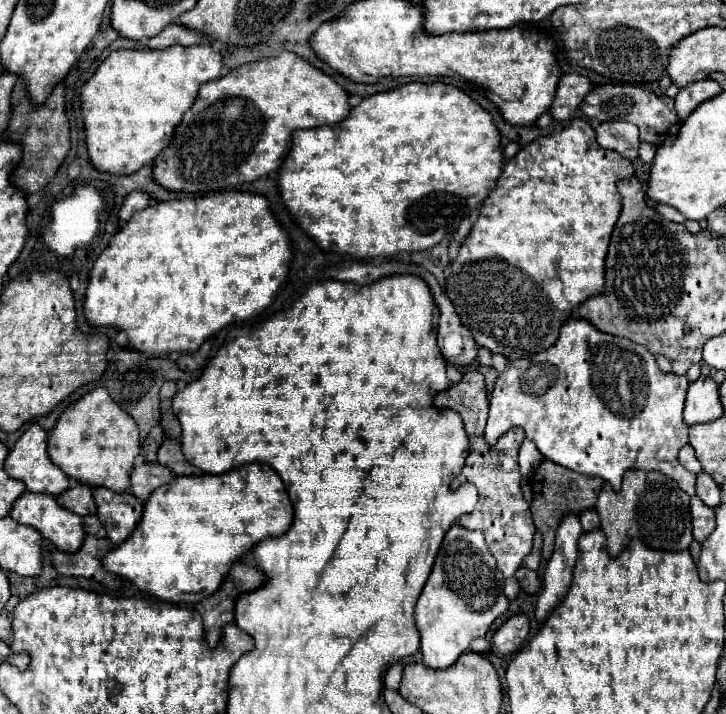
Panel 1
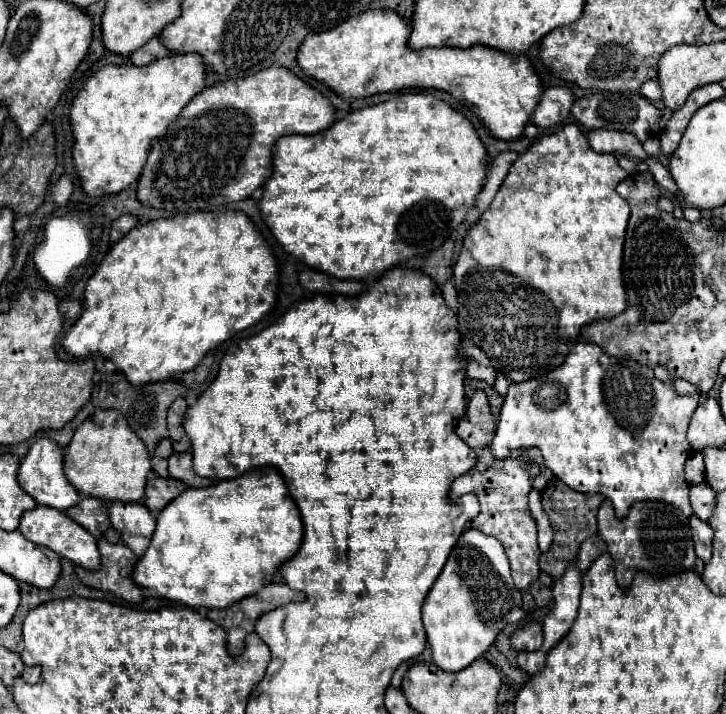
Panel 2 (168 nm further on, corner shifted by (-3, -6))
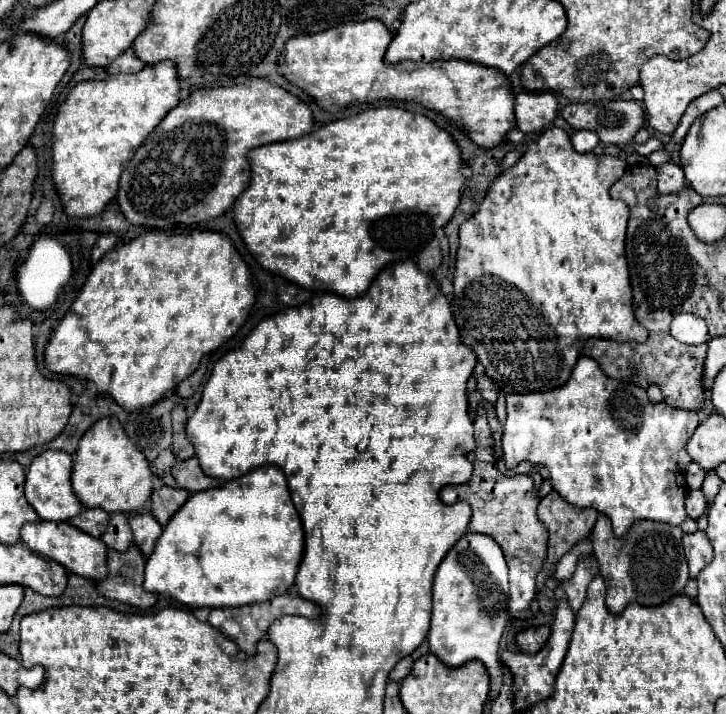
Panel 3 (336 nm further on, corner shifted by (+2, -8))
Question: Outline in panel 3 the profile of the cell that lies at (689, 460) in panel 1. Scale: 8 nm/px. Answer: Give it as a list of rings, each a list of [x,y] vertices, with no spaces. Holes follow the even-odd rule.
[[[691,463],[685,471],[685,481],[687,481],[689,489],[701,489],[703,479],[705,479],[705,471],[697,463]]]

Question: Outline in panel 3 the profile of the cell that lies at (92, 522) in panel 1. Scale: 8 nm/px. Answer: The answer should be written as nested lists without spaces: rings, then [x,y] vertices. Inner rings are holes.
[[[115,513],[111,515],[111,523],[105,531],[105,535],[101,537],[103,543],[109,549],[117,549],[117,551],[125,551],[131,543],[133,543],[133,533],[131,533],[131,525],[129,525],[131,517],[125,513]]]

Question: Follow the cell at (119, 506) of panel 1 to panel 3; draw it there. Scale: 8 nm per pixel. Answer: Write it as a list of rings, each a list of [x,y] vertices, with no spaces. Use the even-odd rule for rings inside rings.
[[[143,511],[131,519],[131,529],[133,529],[133,543],[143,551],[145,557],[149,557],[153,553],[157,539],[161,537],[163,527],[157,523],[157,519],[153,519],[151,513]]]

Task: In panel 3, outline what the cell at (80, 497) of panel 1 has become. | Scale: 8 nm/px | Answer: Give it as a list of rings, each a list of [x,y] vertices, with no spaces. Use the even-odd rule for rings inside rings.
[[[83,509],[77,517],[69,519],[69,523],[93,537],[99,537],[105,533],[109,519],[111,519],[111,515],[103,509]]]

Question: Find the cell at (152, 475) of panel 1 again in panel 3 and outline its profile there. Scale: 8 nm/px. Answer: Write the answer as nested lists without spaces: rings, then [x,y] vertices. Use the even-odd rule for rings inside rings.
[[[161,487],[151,497],[151,513],[161,525],[167,525],[169,519],[181,509],[181,505],[189,499],[189,491],[181,487]]]

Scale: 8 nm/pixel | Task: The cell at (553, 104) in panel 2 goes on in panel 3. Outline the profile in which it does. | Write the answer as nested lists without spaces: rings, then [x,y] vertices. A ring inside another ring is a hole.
[[[519,93],[515,95],[515,127],[523,133],[541,131],[551,125],[557,115],[557,101],[551,93]]]

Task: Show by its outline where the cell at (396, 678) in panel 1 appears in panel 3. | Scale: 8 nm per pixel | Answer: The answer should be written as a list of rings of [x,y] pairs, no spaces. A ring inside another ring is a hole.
[[[405,657],[405,659],[401,659],[401,661],[395,665],[395,669],[389,673],[389,679],[399,683],[401,679],[405,679],[405,677],[409,675],[411,669],[413,669],[413,659],[411,659],[411,657]]]

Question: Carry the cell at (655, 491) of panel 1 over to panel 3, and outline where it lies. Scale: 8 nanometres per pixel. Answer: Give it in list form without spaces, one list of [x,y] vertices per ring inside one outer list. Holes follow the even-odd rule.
[[[599,515],[595,529],[591,533],[591,541],[593,541],[593,555],[599,563],[599,575],[609,585],[605,603],[611,613],[619,615],[627,605],[633,605],[633,603],[643,605],[643,607],[663,605],[675,595],[683,593],[683,587],[689,579],[689,571],[687,571],[687,559],[683,553],[683,545],[681,545],[681,535],[683,535],[681,527],[671,527],[667,523],[655,523],[655,521],[639,521],[631,527],[631,531],[625,537],[617,539],[613,537],[611,521],[605,515]]]

